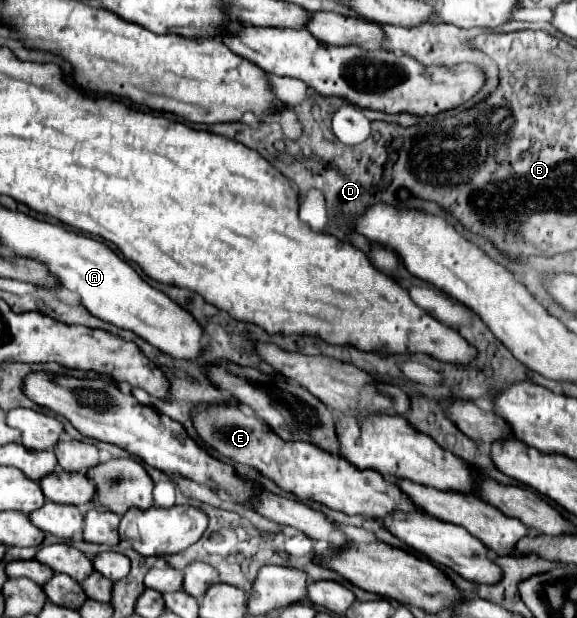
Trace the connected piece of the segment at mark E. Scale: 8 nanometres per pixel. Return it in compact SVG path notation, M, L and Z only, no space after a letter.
M202 405L194 407L194 427L200 439L216 453L246 463L272 479L284 491L294 493L302 501L316 501L346 515L366 515L370 519L384 519L394 511L418 511L412 499L400 491L398 485L388 483L374 469L358 469L344 457L328 455L314 445L300 441L284 441L274 431L264 431L256 417L246 415L236 405Z

